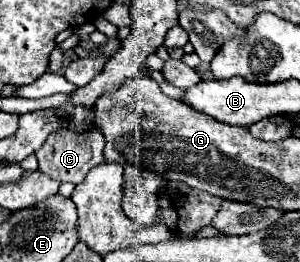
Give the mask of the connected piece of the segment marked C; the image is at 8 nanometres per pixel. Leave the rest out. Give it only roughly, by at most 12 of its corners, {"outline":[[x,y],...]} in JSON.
{"outline":[[51,133],[35,153],[39,171],[83,183],[101,165],[103,135]]}

